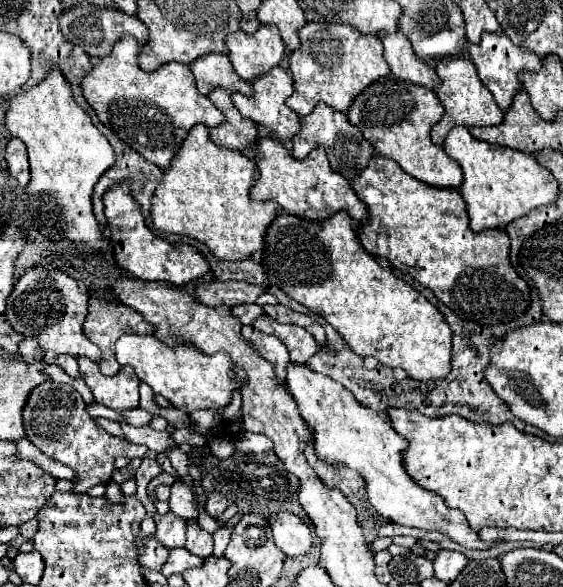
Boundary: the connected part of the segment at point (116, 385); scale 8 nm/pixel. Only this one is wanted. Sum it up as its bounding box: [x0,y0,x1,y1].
[78,358,138,410]

